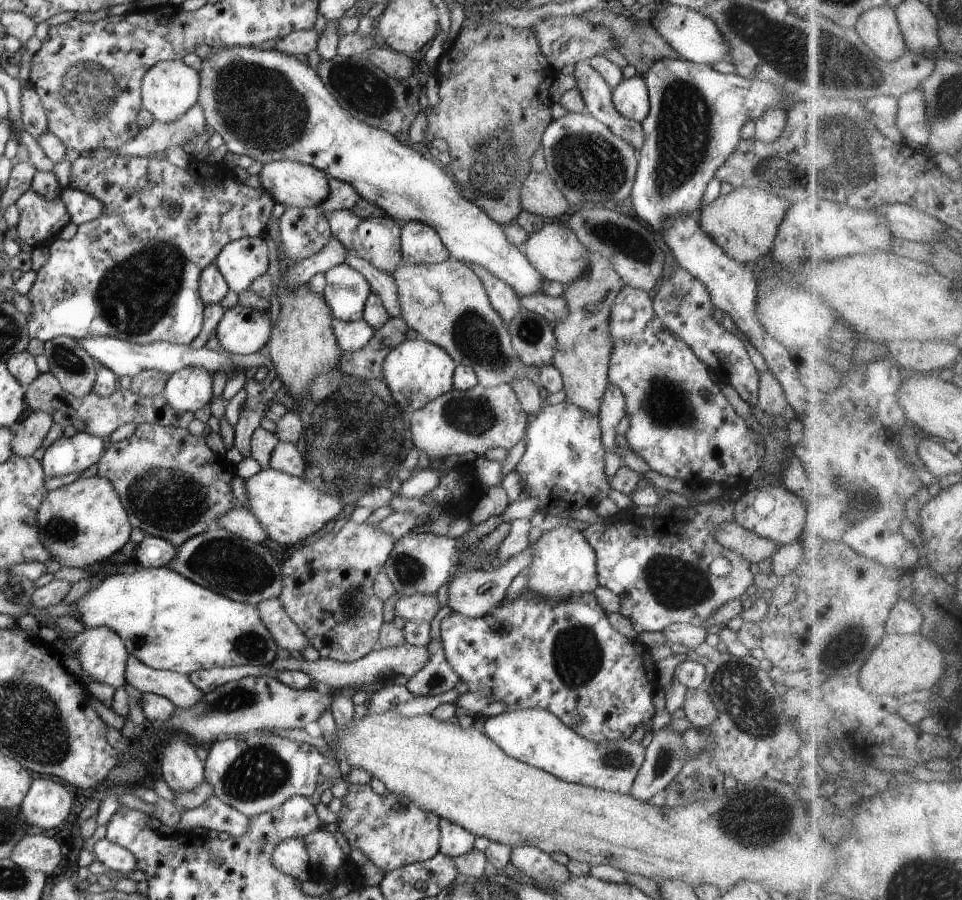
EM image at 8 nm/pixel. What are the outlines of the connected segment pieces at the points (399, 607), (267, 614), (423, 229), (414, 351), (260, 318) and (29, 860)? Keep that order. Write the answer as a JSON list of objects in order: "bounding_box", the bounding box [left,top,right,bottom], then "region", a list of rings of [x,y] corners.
[{"bounding_box":[395,593,443,622],"region":[[[424,593],[402,596],[395,605],[395,616],[400,616],[404,621],[422,622],[431,621],[438,610],[443,606],[443,598]]]},{"bounding_box":[258,598,309,652],"region":[[[279,598],[268,599],[258,603],[260,616],[270,629],[276,644],[288,652],[300,652],[309,644],[305,632],[288,616]]]},{"bounding_box":[400,221,452,265],"region":[[[416,221],[402,224],[400,252],[406,265],[435,265],[452,258],[435,228]]]},{"bounding_box":[383,339,457,416],"region":[[[404,339],[383,362],[383,378],[394,402],[408,416],[422,408],[431,400],[450,392],[453,372],[457,364],[450,355],[438,345],[426,342],[424,339]]]},{"bounding_box":[215,302,272,354],"region":[[[239,302],[236,306],[225,309],[215,335],[225,351],[252,354],[267,344],[272,327],[269,314],[253,311]]]},{"bounding_box":[9,833,60,874],"region":[[[44,833],[25,836],[9,856],[17,865],[51,874],[60,864],[60,843]]]}]

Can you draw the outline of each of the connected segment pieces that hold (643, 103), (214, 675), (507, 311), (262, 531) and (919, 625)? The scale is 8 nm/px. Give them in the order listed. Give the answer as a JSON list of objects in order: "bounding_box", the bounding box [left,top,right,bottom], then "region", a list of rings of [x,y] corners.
[{"bounding_box":[612,74,649,122],"region":[[[640,74],[622,79],[622,82],[612,89],[612,102],[623,117],[642,122],[649,111],[649,94]]]},{"bounding_box":[187,665,282,694],"region":[[[244,665],[241,667],[214,667],[211,669],[204,669],[193,672],[187,677],[190,679],[190,682],[196,686],[196,688],[199,688],[204,694],[208,694],[209,692],[217,689],[219,686],[226,684],[228,681],[237,681],[238,679],[244,677],[268,677],[271,679],[277,679],[278,673],[280,672],[282,671],[277,671],[276,669],[267,669],[266,667],[259,667],[256,665]]]},{"bounding_box":[464,263,521,324],"region":[[[464,263],[470,267],[482,281],[483,287],[488,293],[490,304],[494,310],[500,314],[504,322],[508,324],[512,317],[519,313],[521,304],[517,294],[513,291],[511,286],[508,286],[503,280],[496,278],[489,270],[482,268],[482,265],[474,263]]]},{"bounding_box":[217,504,268,544],"region":[[[240,504],[221,516],[217,526],[256,544],[262,544],[268,537],[266,529],[257,516],[254,516],[250,509],[244,508]]]},{"bounding_box":[887,599,925,634],"region":[[[902,599],[894,607],[893,614],[887,622],[889,634],[908,633],[920,634],[925,623],[921,608],[912,600]]]}]

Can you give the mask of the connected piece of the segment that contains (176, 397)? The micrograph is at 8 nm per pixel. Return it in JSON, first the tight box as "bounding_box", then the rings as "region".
{"bounding_box":[162,367,213,412],"region":[[[184,367],[170,375],[162,394],[176,412],[195,412],[207,408],[212,398],[213,376],[198,367]]]}

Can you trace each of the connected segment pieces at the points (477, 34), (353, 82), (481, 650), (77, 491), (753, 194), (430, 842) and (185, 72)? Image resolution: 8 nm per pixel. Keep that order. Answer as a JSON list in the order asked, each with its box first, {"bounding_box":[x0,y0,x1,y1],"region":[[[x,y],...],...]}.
[{"bounding_box":[422,20,555,225],"region":[[[464,20],[457,37],[451,43],[450,48],[446,54],[442,55],[436,63],[436,70],[434,72],[439,84],[439,105],[435,110],[434,107],[429,107],[424,111],[426,115],[426,122],[428,126],[425,131],[425,138],[422,142],[430,142],[434,138],[443,138],[448,143],[448,152],[451,156],[451,162],[448,167],[451,168],[454,174],[454,182],[460,189],[461,195],[470,202],[479,206],[494,222],[505,225],[516,222],[516,217],[523,210],[521,207],[521,188],[523,187],[524,178],[530,174],[530,157],[538,146],[541,145],[541,138],[543,132],[550,126],[553,121],[551,113],[551,96],[549,93],[549,86],[552,84],[555,70],[548,62],[548,59],[542,54],[538,41],[534,33],[529,29],[522,27],[512,28],[509,25],[502,25],[500,23],[490,23],[484,25],[476,25],[476,22]]]},{"bounding_box":[315,54,423,142],"region":[[[340,54],[330,60],[320,59],[315,68],[330,94],[355,119],[389,132],[400,142],[408,140],[410,125],[418,113],[422,112],[418,93],[422,88],[423,78],[419,73],[397,81],[380,70],[370,59],[343,57]]]},{"bounding_box":[440,588,659,743],"region":[[[525,588],[514,600],[504,598],[486,616],[467,617],[452,611],[441,620],[440,640],[448,664],[468,686],[468,692],[489,693],[493,702],[506,706],[506,712],[547,710],[581,737],[597,743],[628,738],[636,726],[654,716],[652,698],[659,685],[649,650],[615,631],[592,593],[553,601]]]},{"bounding_box":[37,475,133,570],"region":[[[100,475],[82,477],[50,491],[38,507],[37,527],[56,561],[84,570],[86,565],[100,564],[119,552],[133,528],[114,485]]]},{"bounding_box":[700,186,790,267],"region":[[[740,186],[726,195],[720,195],[700,212],[700,222],[706,234],[728,256],[754,267],[769,260],[775,236],[790,203],[770,190]]]},{"bounding_box":[338,784,441,873],"region":[[[369,784],[350,785],[347,794],[340,800],[342,808],[338,812],[338,831],[342,832],[351,848],[360,850],[378,870],[384,870],[387,873],[412,863],[430,860],[439,853],[441,841],[440,818],[433,812],[418,806],[414,801],[404,796],[400,797],[390,791],[380,795],[374,792]]]},{"bounding_box":[141,61,198,123],"region":[[[160,61],[146,71],[141,80],[141,105],[156,121],[169,123],[188,112],[198,102],[198,72],[184,61]]]}]

